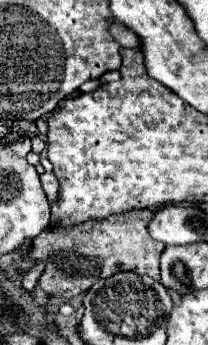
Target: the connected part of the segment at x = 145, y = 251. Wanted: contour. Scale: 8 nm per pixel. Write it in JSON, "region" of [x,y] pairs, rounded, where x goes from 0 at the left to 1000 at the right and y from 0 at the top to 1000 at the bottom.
{"region":[[[615,609],[490,638],[413,638],[375,655],[221,661],[154,696],[144,719],[106,736],[106,754],[212,765],[192,835],[221,858],[308,875],[433,841],[452,817],[587,783],[635,783],[769,812],[769,736],[788,707],[721,690],[702,667],[721,632],[731,609]]]}

